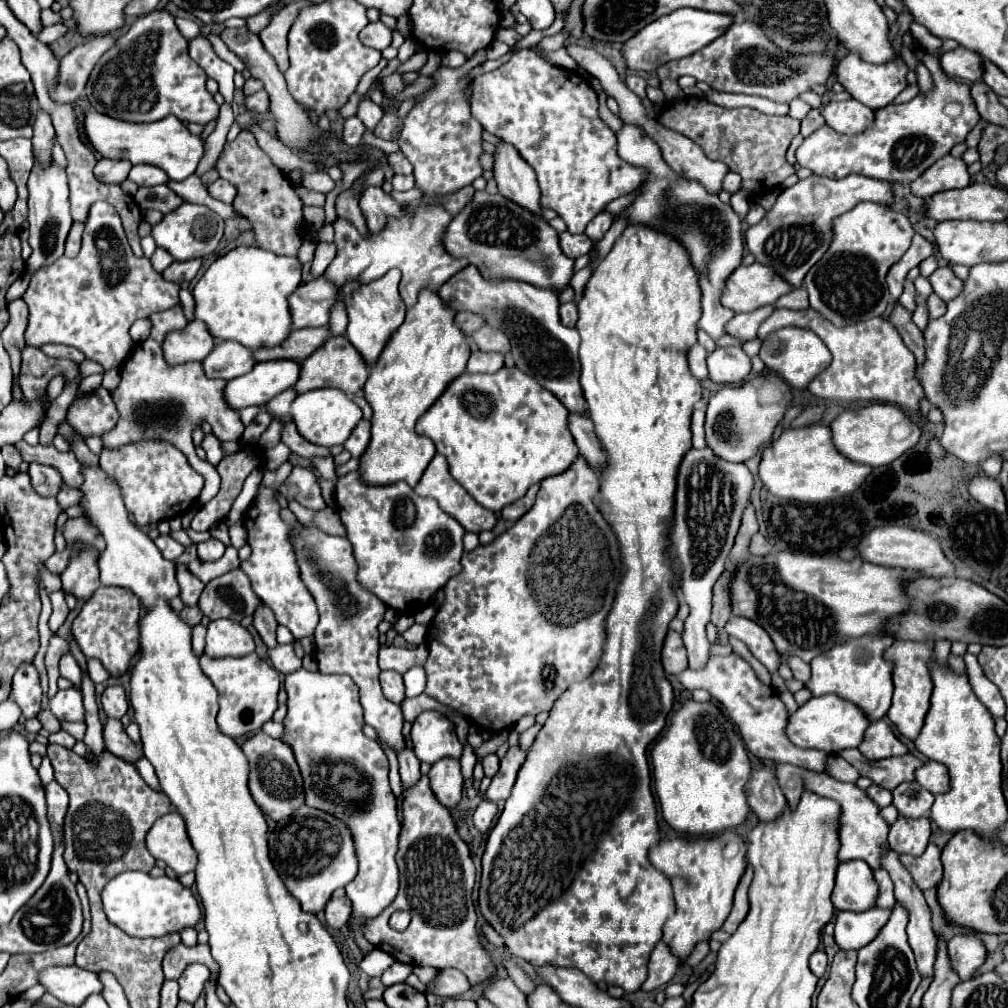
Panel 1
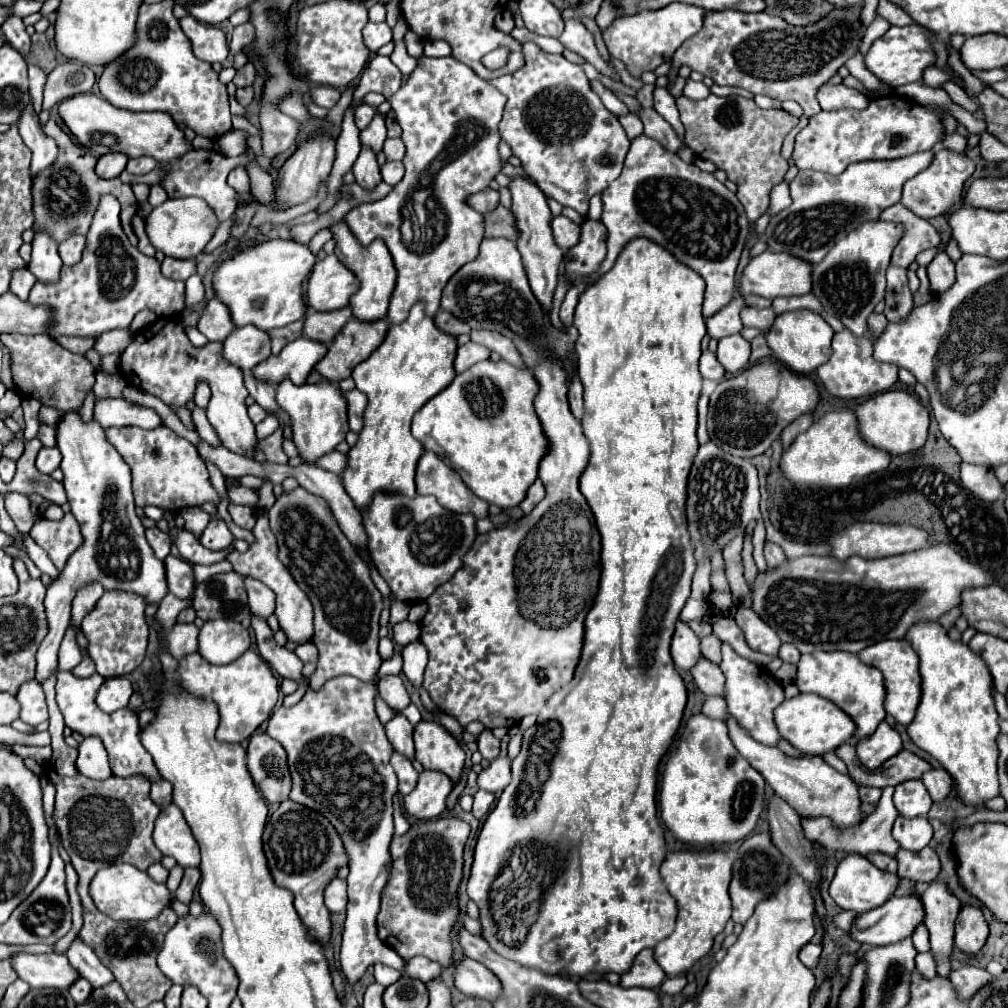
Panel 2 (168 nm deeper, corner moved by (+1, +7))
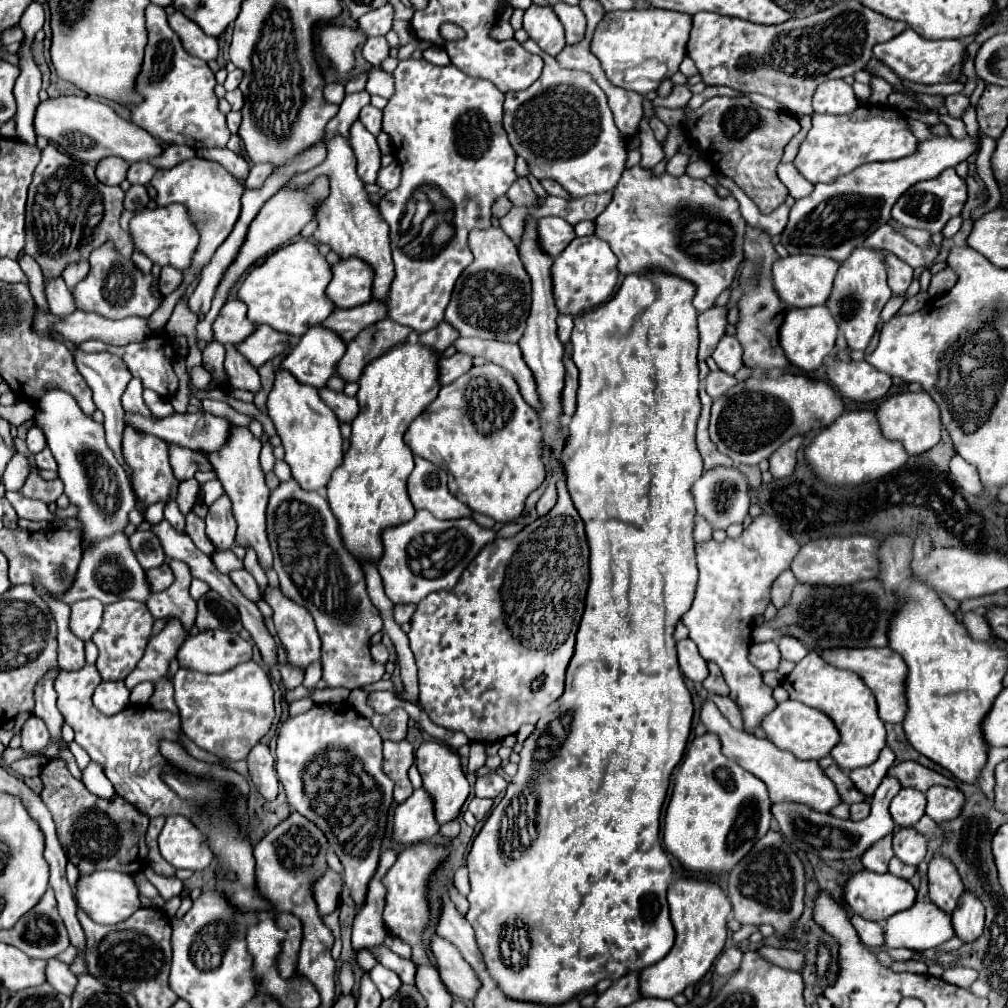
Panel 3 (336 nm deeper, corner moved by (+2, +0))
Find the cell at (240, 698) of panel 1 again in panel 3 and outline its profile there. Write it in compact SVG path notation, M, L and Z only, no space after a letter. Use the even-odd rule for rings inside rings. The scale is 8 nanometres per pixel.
M255 661L241 663L221 675L203 675L189 669L179 669L173 685L183 733L197 747L215 753L225 761L245 759L273 725L273 687L267 673Z

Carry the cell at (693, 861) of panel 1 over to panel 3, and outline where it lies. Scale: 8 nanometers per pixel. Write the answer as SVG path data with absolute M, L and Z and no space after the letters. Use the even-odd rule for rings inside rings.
M677 879L669 887L667 901L671 907L671 921L677 937L673 949L665 959L639 973L639 993L643 999L673 999L675 995L683 993L685 987L699 983L715 963L715 959L721 955L727 941L727 917L731 913L731 903L717 883Z

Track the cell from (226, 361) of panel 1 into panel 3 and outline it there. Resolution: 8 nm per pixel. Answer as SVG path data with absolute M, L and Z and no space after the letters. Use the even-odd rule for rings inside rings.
M259 325L253 335L249 335L243 343L237 345L239 353L245 355L255 367L261 367L269 359L283 355L291 343L289 333L279 333L269 325Z

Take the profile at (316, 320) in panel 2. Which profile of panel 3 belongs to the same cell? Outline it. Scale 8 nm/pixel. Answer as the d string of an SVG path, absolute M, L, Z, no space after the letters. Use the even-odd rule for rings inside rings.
M369 301L365 305L353 309L335 309L325 321L323 327L333 329L343 337L343 341L351 341L363 331L367 325L373 325L387 317L387 301Z

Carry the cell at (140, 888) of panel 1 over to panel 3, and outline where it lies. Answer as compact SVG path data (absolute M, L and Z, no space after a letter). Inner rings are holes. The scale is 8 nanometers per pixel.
M93 871L89 875L81 875L75 885L75 901L79 909L83 909L95 923L101 925L121 923L141 907L133 877L129 873L119 873L119 871Z

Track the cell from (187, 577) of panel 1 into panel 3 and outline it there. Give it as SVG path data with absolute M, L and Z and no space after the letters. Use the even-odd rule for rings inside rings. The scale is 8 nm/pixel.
M161 565L157 569L145 571L145 579L147 579L151 591L163 591L173 583L173 571L169 565Z

